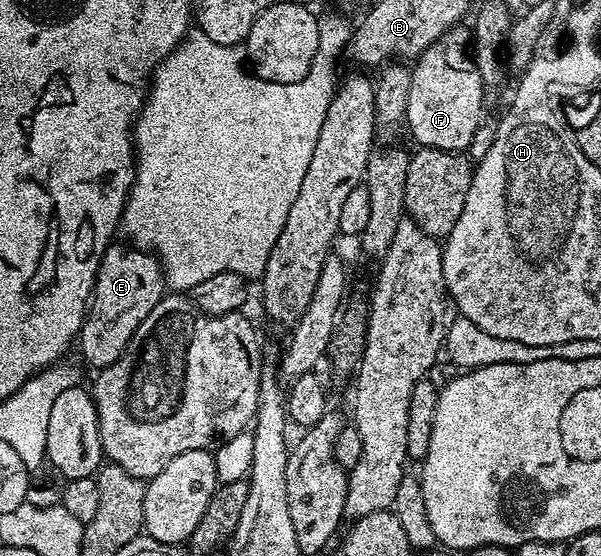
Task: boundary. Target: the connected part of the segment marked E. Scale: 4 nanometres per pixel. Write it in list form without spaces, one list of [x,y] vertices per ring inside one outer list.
[[[113,242],[104,252],[96,271],[88,312],[80,327],[78,349],[92,370],[105,368],[118,360],[128,349],[130,338],[134,338],[134,330],[142,326],[146,314],[150,314],[166,294],[164,270],[155,255],[143,248],[124,244]]]

